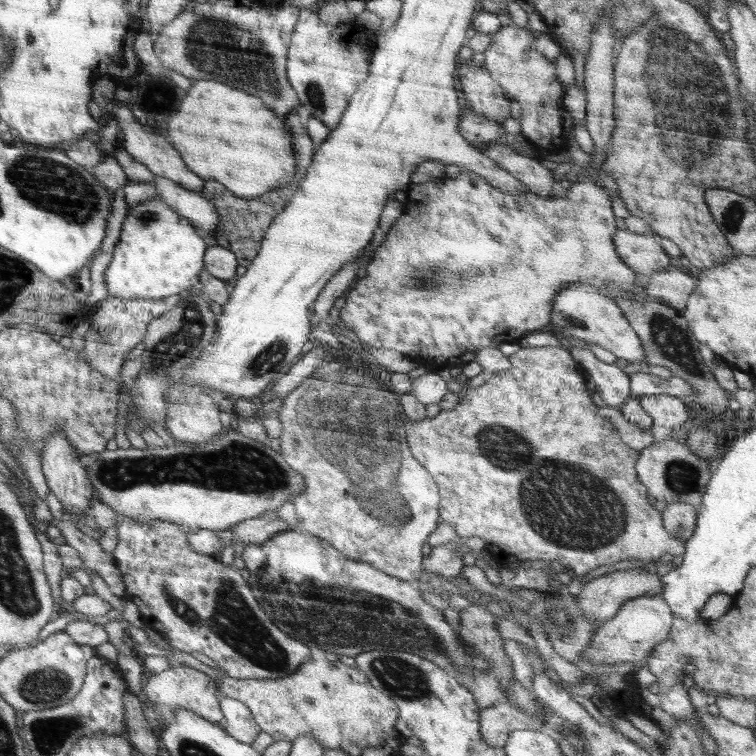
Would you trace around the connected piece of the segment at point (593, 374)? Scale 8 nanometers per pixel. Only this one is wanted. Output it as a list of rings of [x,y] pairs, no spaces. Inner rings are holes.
[[[573,347],[569,354],[585,369],[606,406],[621,410],[620,407],[628,400],[628,396],[633,395],[630,391],[629,375],[615,364],[600,362],[588,347]]]

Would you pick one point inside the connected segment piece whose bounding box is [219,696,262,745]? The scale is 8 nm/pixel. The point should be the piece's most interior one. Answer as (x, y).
(238, 721)

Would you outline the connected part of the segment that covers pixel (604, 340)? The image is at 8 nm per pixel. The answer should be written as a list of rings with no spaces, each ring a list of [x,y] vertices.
[[[568,283],[559,290],[553,300],[550,325],[563,328],[570,336],[593,342],[606,348],[612,355],[626,362],[638,362],[642,370],[648,373],[650,365],[646,363],[644,349],[639,336],[624,316],[623,310],[610,297],[603,295],[590,283]]]

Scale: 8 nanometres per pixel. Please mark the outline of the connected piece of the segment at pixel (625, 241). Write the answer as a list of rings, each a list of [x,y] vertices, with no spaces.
[[[628,229],[618,230],[613,236],[618,256],[637,274],[651,276],[672,267],[670,257],[652,234],[638,234]]]

